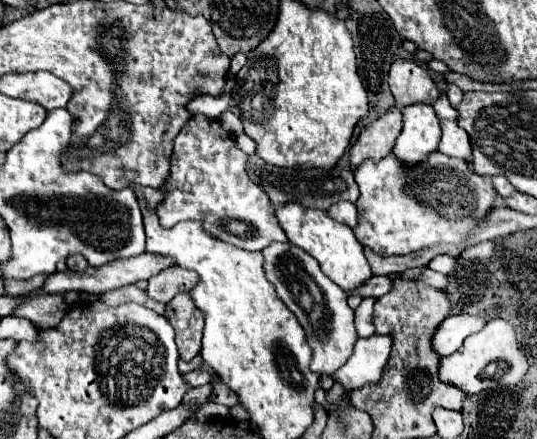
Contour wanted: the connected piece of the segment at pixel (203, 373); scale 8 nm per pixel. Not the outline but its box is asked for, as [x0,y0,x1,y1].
[182,363,214,387]

